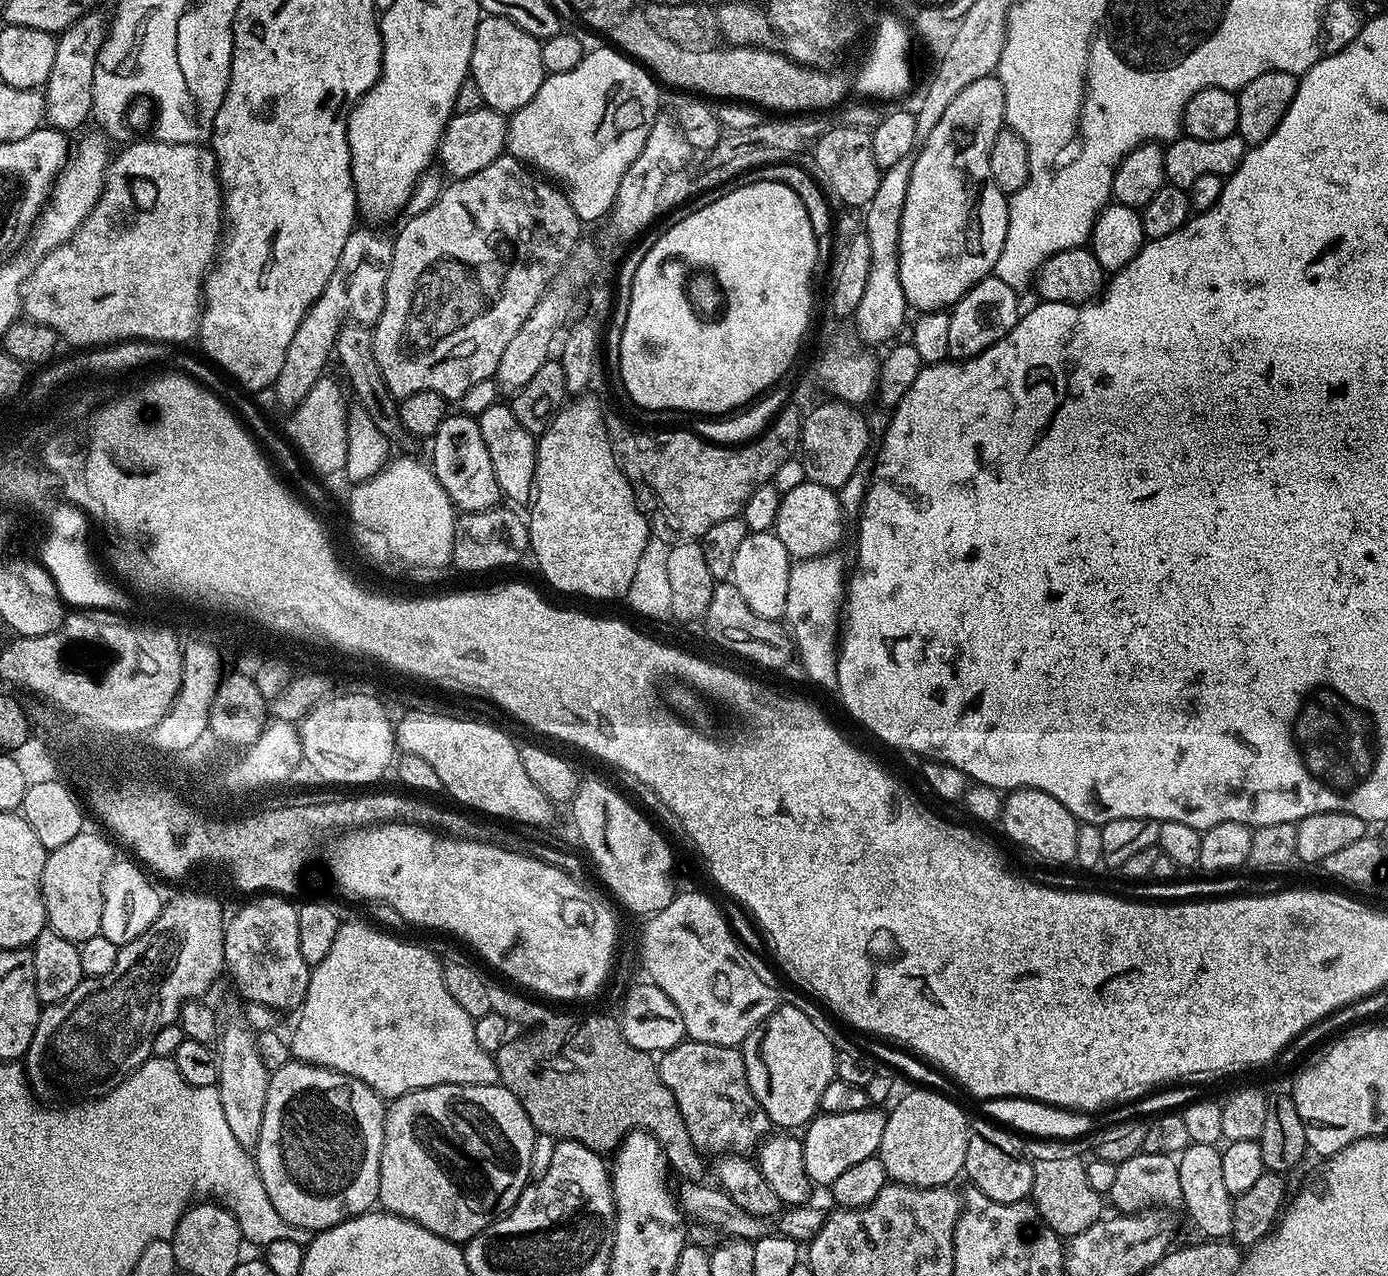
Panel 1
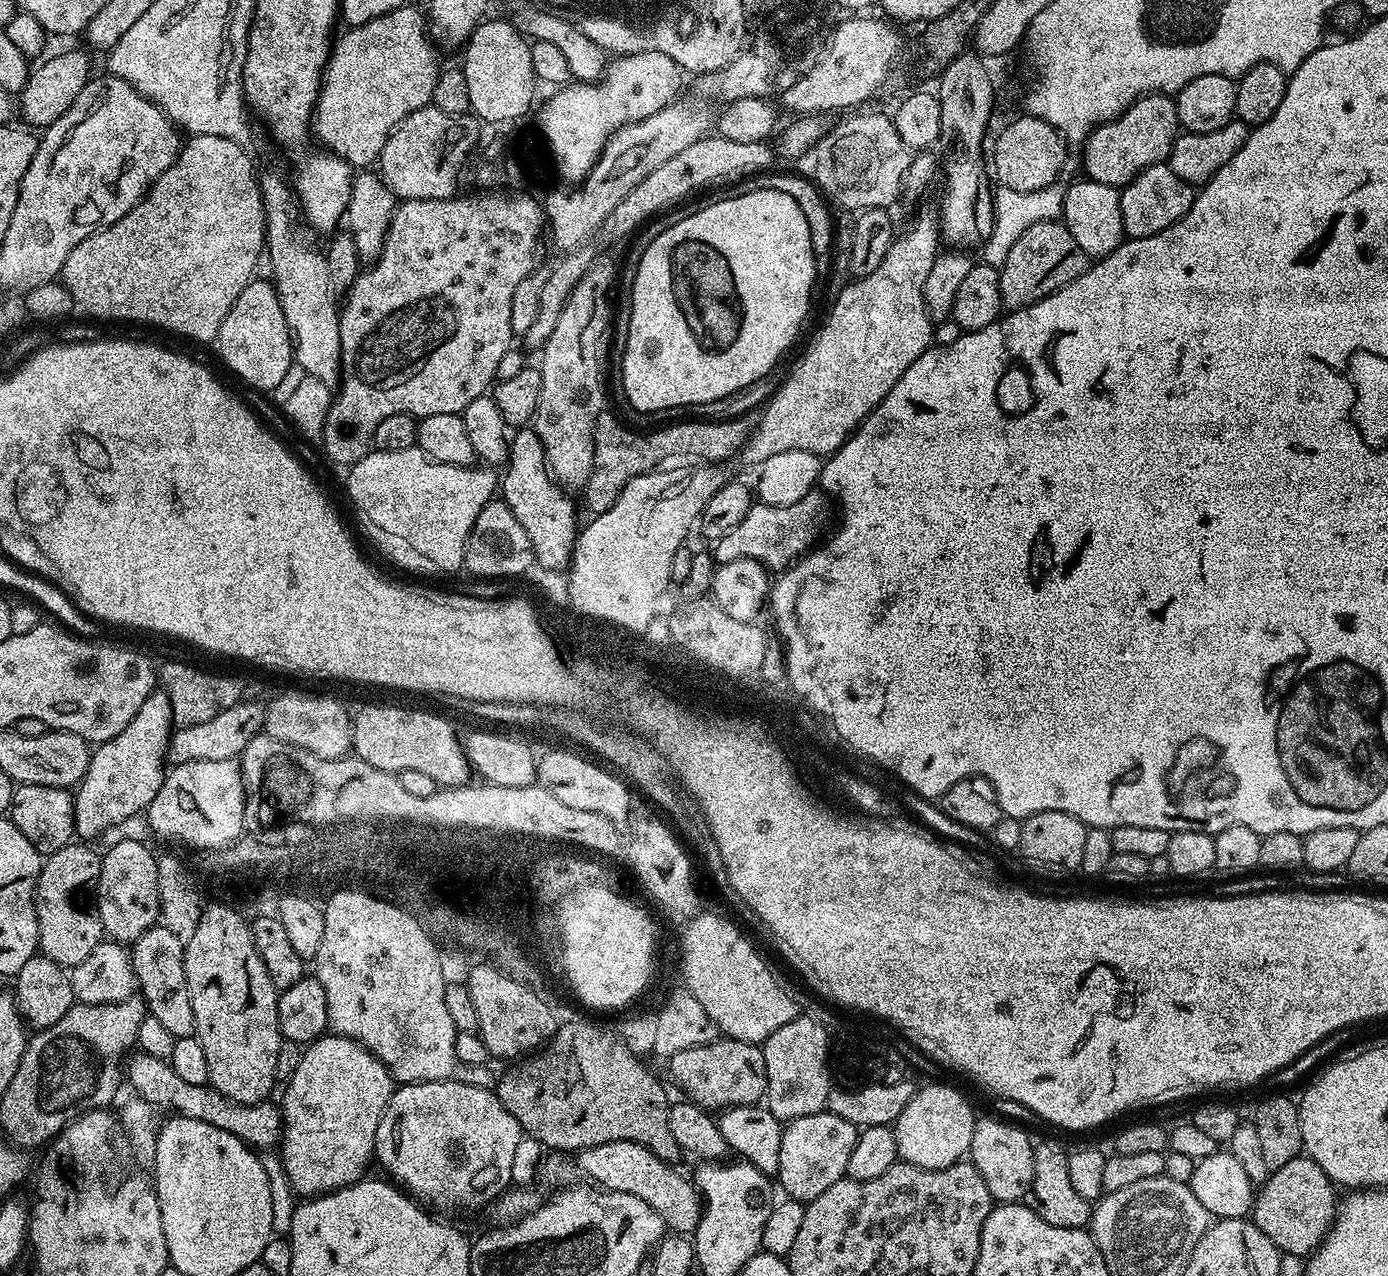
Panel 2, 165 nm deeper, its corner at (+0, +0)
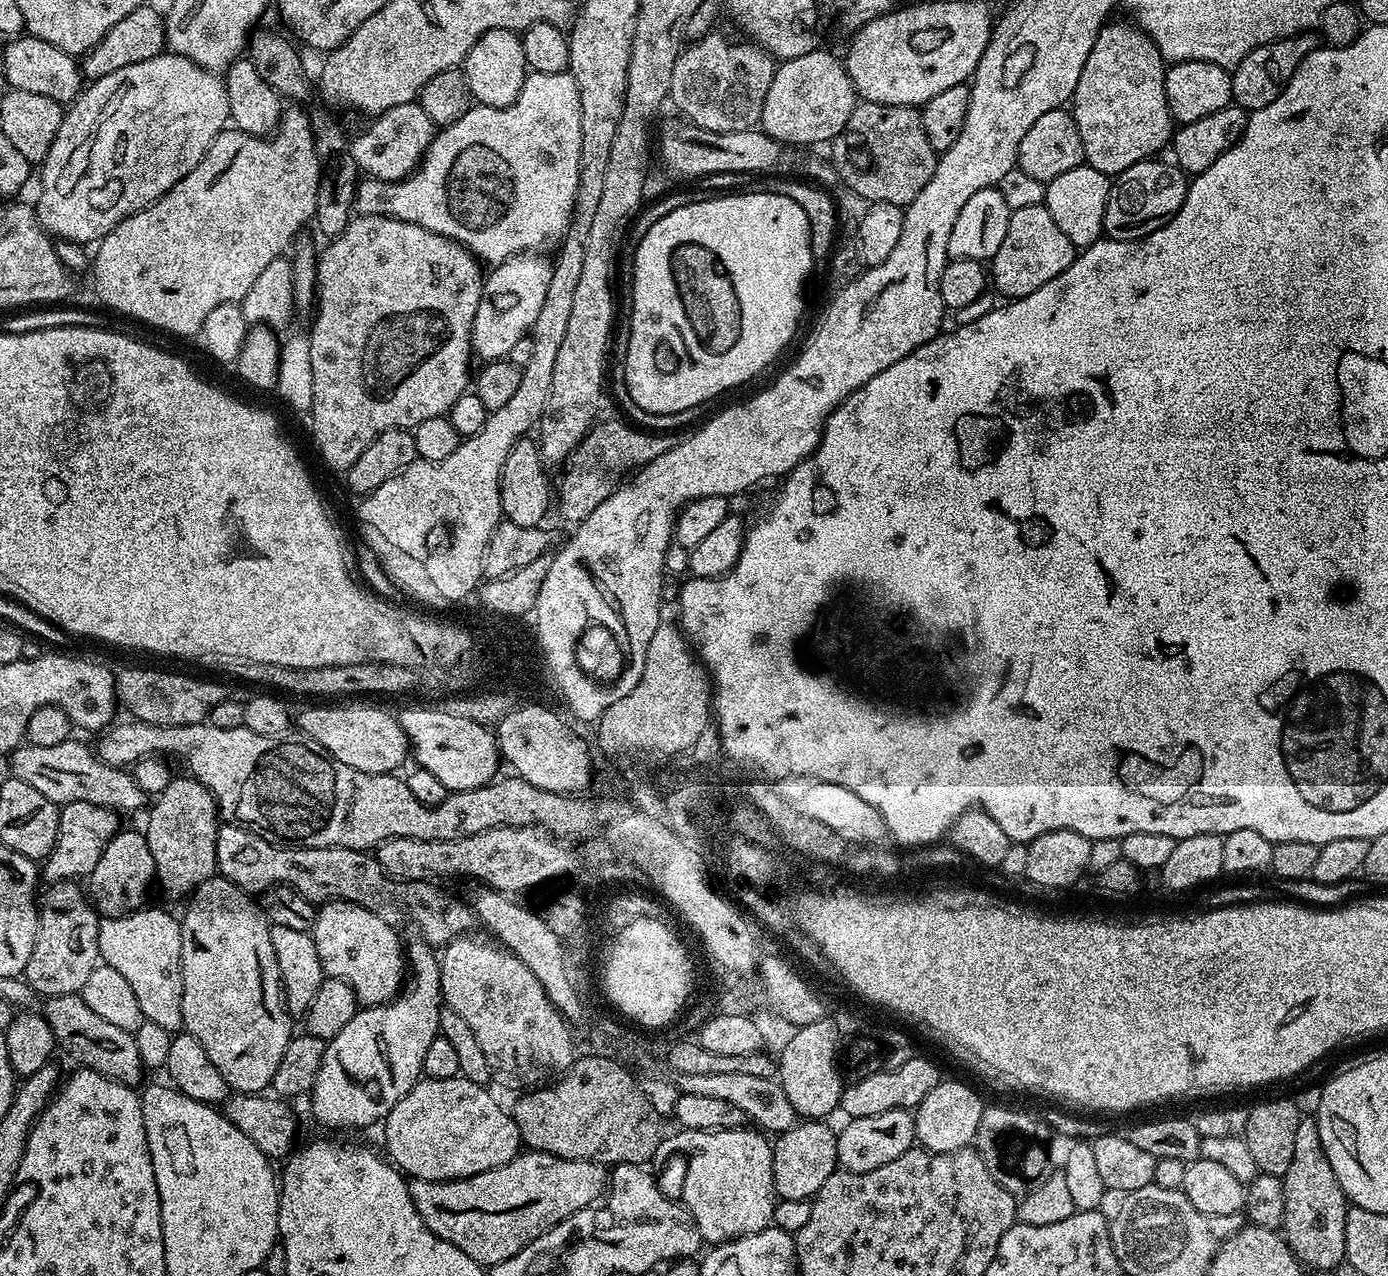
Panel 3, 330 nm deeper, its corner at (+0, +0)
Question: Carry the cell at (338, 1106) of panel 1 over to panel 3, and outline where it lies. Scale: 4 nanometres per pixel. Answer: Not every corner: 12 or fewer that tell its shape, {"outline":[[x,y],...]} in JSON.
{"outline":[[437,949],[326,1043],[310,1099],[328,1128],[379,1125],[440,1035]]}

